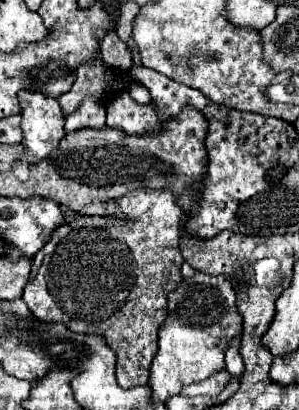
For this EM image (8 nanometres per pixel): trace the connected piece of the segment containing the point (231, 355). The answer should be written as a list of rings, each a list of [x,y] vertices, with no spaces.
[[[234,339],[226,351],[226,371],[236,377],[236,379],[242,379],[242,373],[244,373],[244,361],[238,353],[240,349],[240,339]]]

